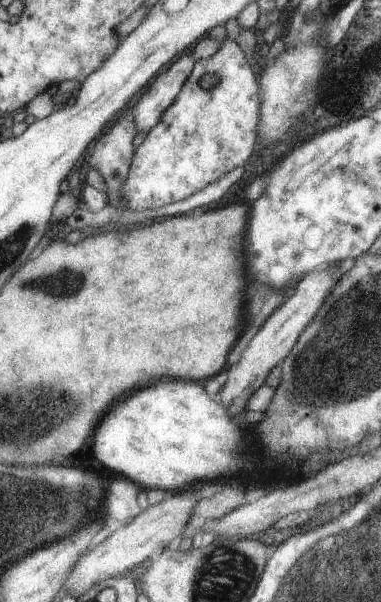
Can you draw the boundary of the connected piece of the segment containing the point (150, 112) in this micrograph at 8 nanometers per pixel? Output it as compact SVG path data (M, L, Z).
M190 54L180 55L168 70L164 70L144 91L134 106L135 123L141 131L150 132L161 120L163 112L173 104L197 60Z

